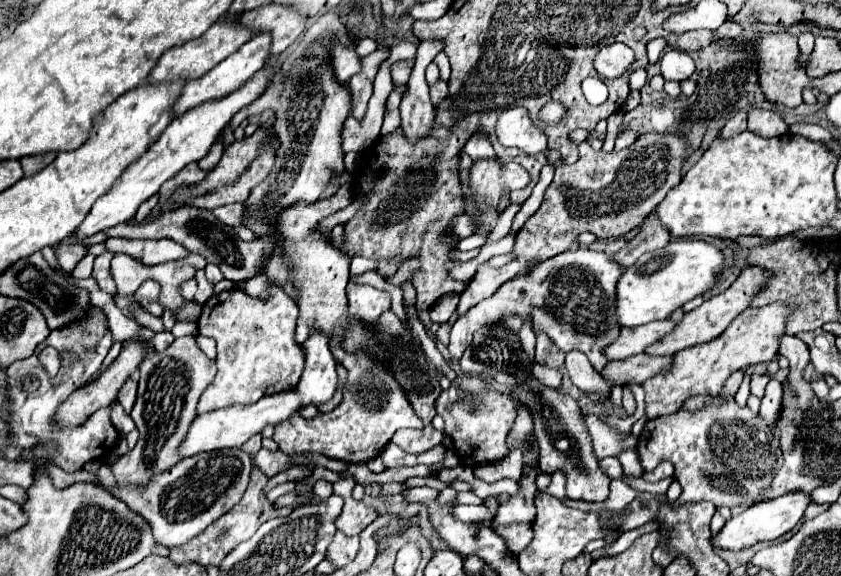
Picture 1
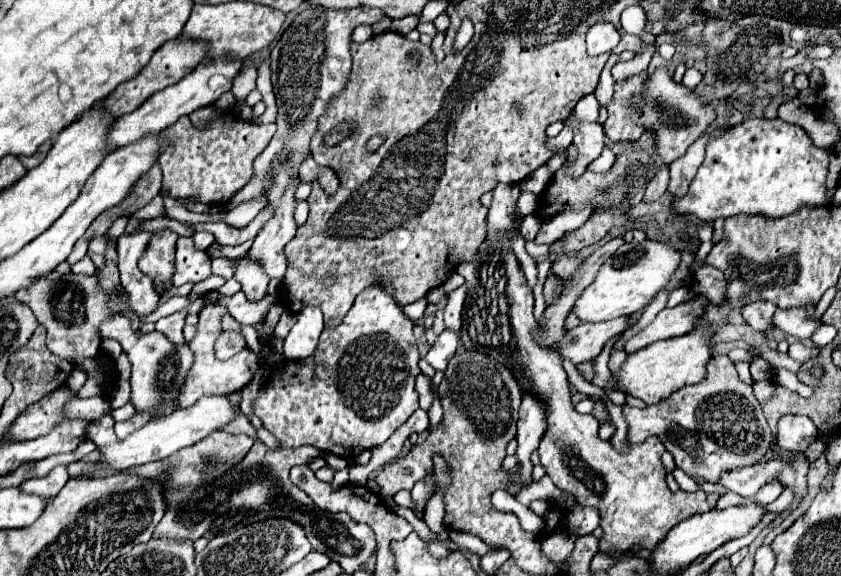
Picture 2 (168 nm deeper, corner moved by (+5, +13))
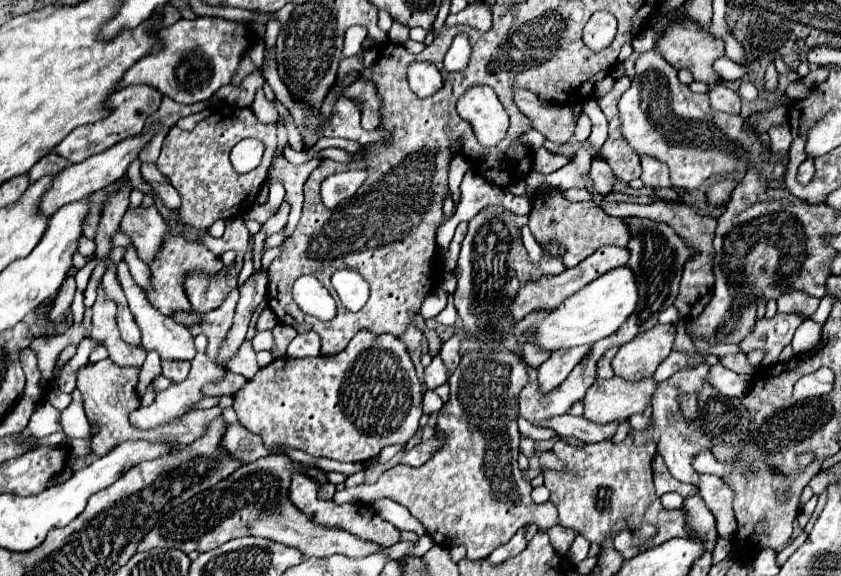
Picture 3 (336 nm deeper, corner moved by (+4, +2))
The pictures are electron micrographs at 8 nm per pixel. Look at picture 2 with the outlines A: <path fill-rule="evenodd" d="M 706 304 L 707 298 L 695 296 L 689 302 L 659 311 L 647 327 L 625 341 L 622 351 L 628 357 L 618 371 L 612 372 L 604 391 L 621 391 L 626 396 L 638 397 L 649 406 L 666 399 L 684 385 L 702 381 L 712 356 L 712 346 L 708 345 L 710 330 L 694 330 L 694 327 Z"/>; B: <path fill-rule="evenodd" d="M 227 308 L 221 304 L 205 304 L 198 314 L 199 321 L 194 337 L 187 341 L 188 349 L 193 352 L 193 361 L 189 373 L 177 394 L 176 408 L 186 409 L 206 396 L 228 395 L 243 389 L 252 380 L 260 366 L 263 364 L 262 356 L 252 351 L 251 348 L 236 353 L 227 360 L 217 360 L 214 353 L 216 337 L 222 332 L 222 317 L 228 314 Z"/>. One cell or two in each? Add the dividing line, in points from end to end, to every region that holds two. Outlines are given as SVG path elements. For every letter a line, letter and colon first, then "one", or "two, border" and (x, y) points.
A: two, border (693, 330), (680, 336), (657, 340), (628, 354)
B: one

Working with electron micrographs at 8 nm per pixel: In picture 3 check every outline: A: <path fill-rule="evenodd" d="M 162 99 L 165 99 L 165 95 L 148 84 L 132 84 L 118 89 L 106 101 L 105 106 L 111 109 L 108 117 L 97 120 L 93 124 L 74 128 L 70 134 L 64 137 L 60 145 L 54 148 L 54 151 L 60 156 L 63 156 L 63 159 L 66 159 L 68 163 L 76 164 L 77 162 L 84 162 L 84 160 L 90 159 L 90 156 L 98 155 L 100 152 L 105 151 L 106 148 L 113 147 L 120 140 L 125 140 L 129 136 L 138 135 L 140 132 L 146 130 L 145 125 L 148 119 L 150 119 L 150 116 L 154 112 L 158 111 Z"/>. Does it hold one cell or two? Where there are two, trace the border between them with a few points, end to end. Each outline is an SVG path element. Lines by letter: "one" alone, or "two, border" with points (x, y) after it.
A: one

